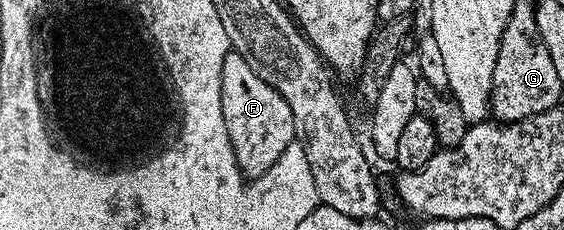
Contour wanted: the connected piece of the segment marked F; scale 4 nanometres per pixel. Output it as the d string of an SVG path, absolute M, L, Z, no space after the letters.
M235 52L224 56L224 72L220 72L220 108L224 112L236 164L247 180L262 178L264 172L280 160L280 152L296 141L292 108L288 108L284 96L280 96L272 84L264 84L244 57Z

